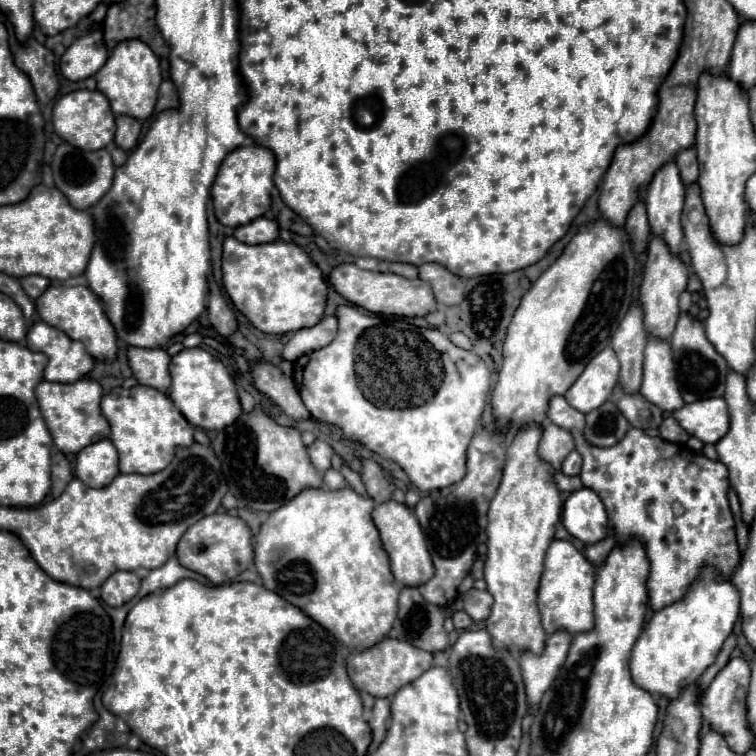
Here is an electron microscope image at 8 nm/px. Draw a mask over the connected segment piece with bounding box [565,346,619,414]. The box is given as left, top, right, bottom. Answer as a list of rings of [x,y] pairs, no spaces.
[[[607,346],[579,376],[579,380],[565,392],[565,400],[579,412],[587,414],[599,406],[603,406],[609,396],[613,394],[613,388],[617,386],[617,374],[619,374],[619,360],[615,352]]]

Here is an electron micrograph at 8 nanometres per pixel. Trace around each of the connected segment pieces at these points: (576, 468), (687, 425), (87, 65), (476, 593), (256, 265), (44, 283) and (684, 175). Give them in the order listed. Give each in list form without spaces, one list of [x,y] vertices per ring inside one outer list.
[[[573,450],[573,452],[565,458],[561,472],[567,474],[567,476],[577,476],[577,474],[581,472],[581,456],[579,456],[577,450]]]
[[[723,398],[699,400],[673,412],[681,428],[705,444],[717,444],[729,430],[729,412]]]
[[[101,28],[77,38],[59,60],[59,72],[71,80],[79,82],[93,76],[107,60],[107,48],[101,38]]]
[[[471,588],[467,594],[461,596],[463,600],[463,610],[475,620],[475,622],[483,622],[489,612],[491,612],[491,604],[493,604],[493,596],[487,590],[477,590]]]
[[[233,236],[223,242],[223,286],[239,312],[267,334],[287,334],[315,326],[325,312],[329,288],[319,266],[295,242],[267,242],[249,246]]]
[[[25,276],[19,282],[21,282],[23,290],[29,294],[29,298],[33,298],[33,300],[49,286],[49,280],[43,276]]]
[[[687,148],[683,150],[679,156],[677,156],[677,168],[679,168],[679,176],[681,176],[681,182],[685,186],[691,186],[697,182],[697,154],[695,154],[695,148]]]

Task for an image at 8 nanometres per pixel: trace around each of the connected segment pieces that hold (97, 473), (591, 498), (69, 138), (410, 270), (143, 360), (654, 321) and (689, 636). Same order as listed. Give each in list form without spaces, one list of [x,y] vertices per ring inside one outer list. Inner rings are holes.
[[[109,438],[83,448],[75,460],[75,476],[89,488],[103,488],[119,474],[117,452]]]
[[[579,488],[563,504],[563,524],[583,544],[595,544],[607,536],[607,512],[591,488]]]
[[[75,90],[59,98],[59,102],[53,108],[53,128],[55,132],[69,144],[75,144],[75,148],[83,150],[99,150],[105,148],[109,142],[113,142],[115,136],[115,114],[111,112],[107,96],[103,92],[95,90]]]
[[[379,262],[379,272],[391,272],[405,278],[417,278],[417,266],[413,264],[397,264],[397,262]]]
[[[129,348],[129,364],[137,382],[143,386],[153,386],[165,396],[169,394],[169,386],[171,386],[169,362],[171,358],[163,348],[157,350]]]
[[[651,238],[647,264],[643,268],[643,280],[639,286],[639,308],[643,310],[643,324],[649,336],[659,340],[669,340],[675,332],[675,324],[679,318],[679,294],[687,288],[689,268],[677,258],[667,252],[667,246],[659,238]]]
[[[705,568],[681,602],[655,612],[633,646],[629,670],[633,682],[651,692],[675,700],[681,692],[715,662],[739,618],[739,594],[731,582],[717,582],[715,572]]]

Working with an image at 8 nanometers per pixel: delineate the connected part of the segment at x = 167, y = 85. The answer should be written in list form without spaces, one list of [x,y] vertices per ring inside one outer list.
[[[163,80],[159,88],[159,100],[157,100],[157,112],[165,112],[169,108],[179,108],[179,94],[171,80]]]

